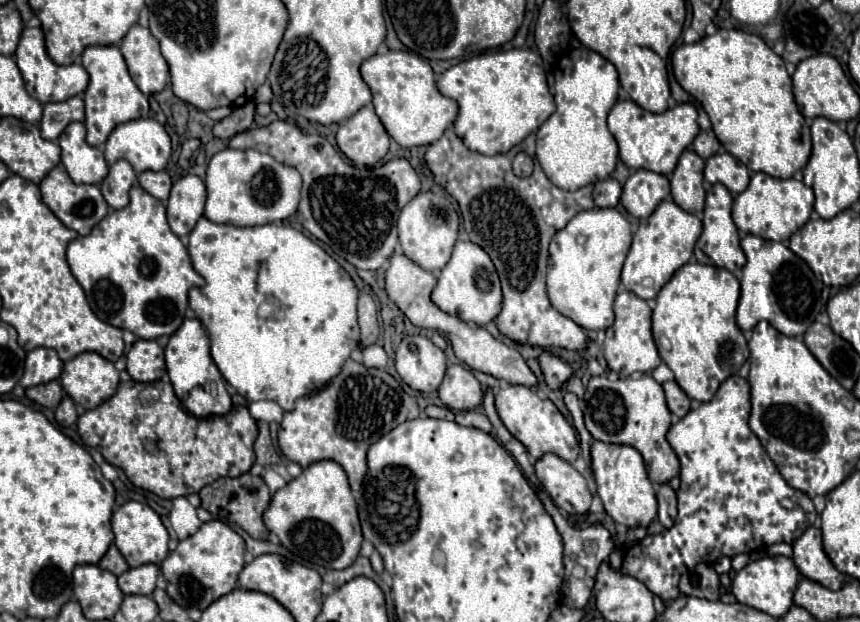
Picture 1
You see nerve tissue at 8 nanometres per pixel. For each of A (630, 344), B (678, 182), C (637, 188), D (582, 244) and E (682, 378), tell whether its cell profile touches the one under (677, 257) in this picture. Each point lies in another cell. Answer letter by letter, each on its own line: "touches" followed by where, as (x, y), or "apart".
A: touches (636, 295)
B: touches (684, 209)
C: touches (655, 207)
D: touches (625, 257)
E: touches (671, 277)

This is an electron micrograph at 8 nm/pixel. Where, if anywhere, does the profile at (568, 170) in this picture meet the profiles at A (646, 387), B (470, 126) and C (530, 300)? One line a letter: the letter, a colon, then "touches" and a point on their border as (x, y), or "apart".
A: apart
B: touches (553, 111)
C: touches (548, 177)

